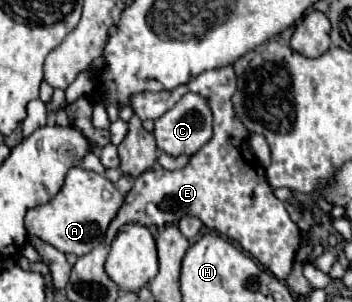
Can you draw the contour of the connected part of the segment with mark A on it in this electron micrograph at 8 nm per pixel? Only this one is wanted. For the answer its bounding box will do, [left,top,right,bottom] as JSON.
[25,166,121,256]

